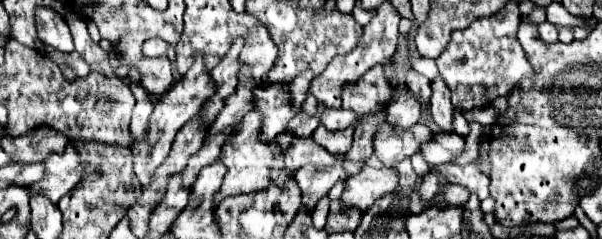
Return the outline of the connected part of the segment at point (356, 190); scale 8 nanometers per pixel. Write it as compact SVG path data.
M364 166L356 176L344 182L340 202L344 206L356 206L362 212L368 210L380 194L388 194L398 188L398 172L378 172L376 168Z

